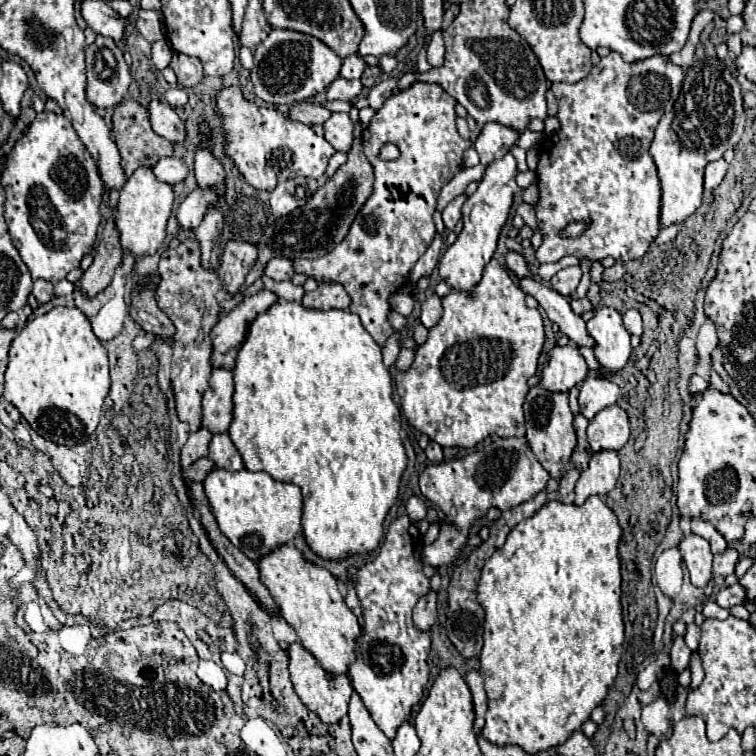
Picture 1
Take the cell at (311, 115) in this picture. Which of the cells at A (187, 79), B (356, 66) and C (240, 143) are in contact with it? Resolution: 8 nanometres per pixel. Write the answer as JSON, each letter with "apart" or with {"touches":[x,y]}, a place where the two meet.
{"A":"apart","B":"apart","C":{"touches":[297,120]}}

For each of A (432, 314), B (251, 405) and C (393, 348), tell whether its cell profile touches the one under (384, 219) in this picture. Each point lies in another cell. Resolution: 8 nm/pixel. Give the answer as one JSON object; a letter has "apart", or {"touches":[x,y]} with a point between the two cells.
{"A":"apart","B":{"touches":[364,328]},"C":{"touches":[387,338]}}

